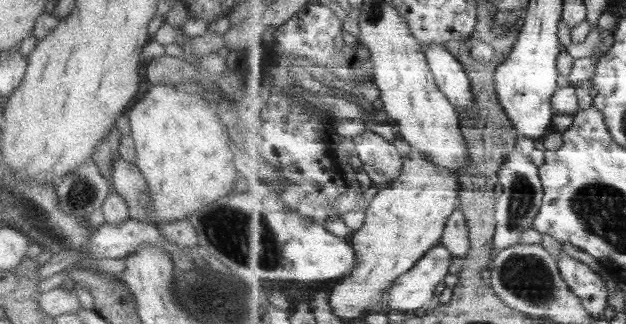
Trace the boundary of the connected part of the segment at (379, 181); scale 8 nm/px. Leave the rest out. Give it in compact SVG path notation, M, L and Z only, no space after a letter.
M370 130L353 138L361 168L378 191L392 187L402 175L405 160L391 142Z

